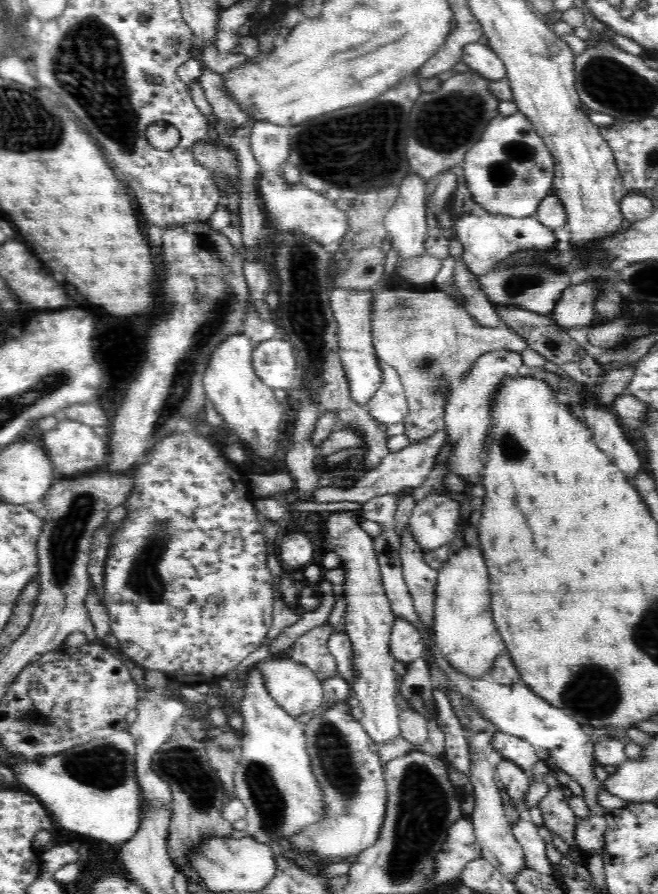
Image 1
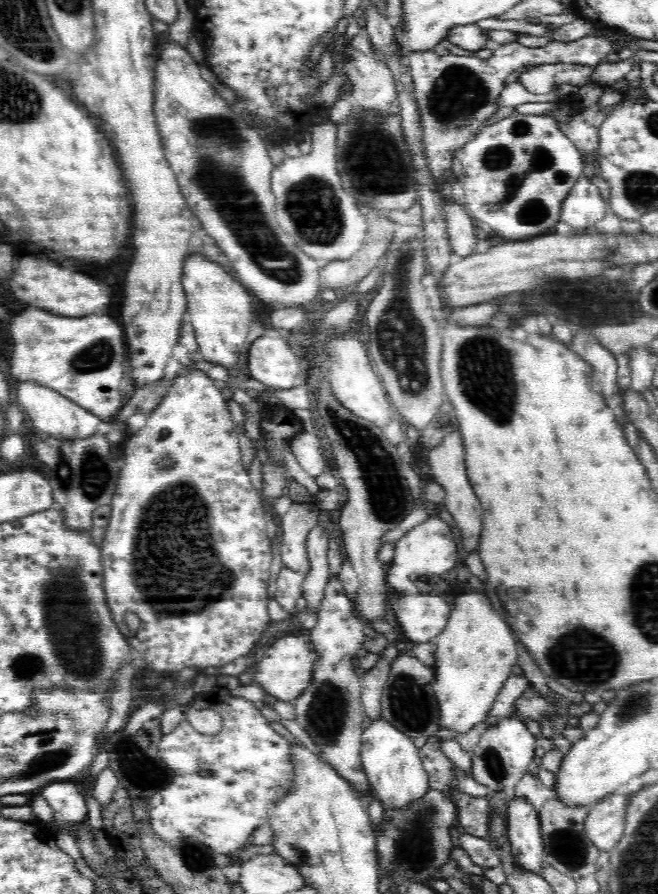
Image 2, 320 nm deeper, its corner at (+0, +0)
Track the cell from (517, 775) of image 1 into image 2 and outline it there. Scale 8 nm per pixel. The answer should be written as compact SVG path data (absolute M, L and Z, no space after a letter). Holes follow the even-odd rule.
M510 794L510 801L507 804L508 815L508 840L510 848L517 859L518 865L525 870L536 871L541 874L545 866L545 854L543 851L542 832L538 819L539 812L534 809L532 803L527 799L516 798Z

